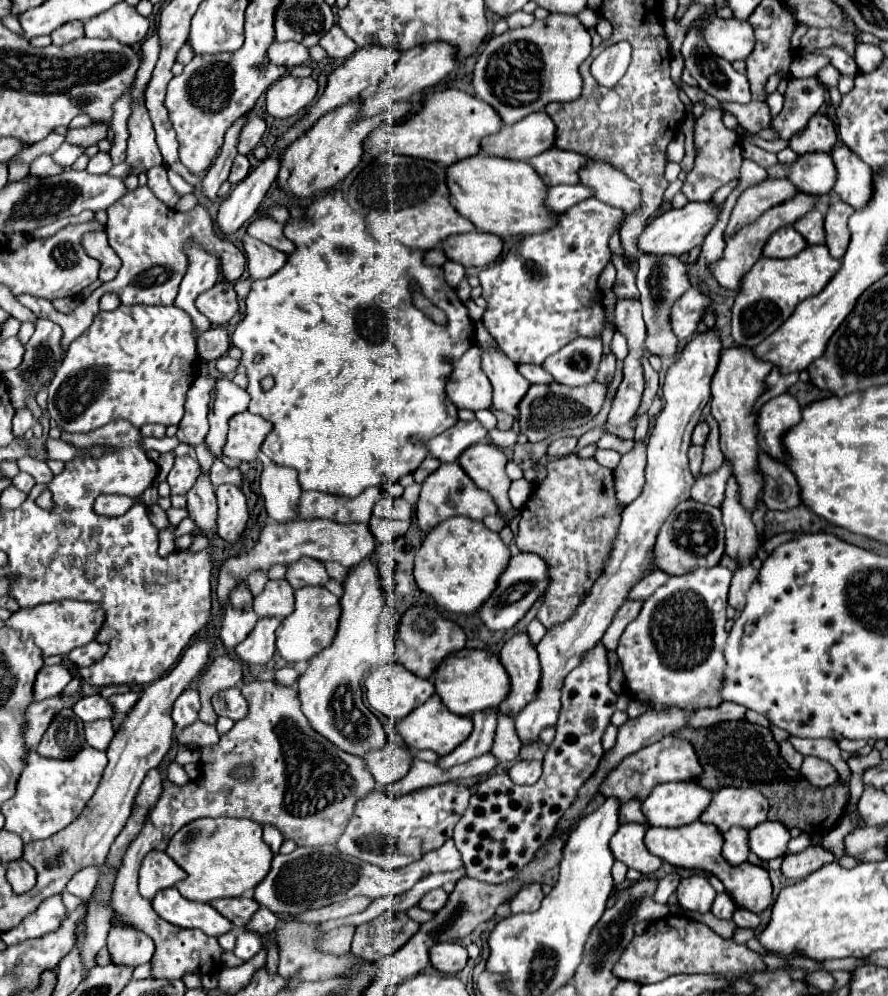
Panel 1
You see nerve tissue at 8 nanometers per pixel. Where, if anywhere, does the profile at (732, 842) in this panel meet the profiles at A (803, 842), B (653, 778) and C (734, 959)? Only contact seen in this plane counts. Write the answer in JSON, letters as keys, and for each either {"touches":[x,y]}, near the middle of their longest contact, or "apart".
{"A":"apart","B":"apart","C":"apart"}

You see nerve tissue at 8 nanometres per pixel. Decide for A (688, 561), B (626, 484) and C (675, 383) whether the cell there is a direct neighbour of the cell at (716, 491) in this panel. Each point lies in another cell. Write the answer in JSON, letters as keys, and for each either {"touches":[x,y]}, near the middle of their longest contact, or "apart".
{"A":{"touches":[704,503]},"B":"apart","C":{"touches":[691,486]}}

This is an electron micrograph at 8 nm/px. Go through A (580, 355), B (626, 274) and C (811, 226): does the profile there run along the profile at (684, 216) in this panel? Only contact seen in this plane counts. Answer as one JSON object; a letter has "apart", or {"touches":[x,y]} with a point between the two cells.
{"A":"apart","B":"apart","C":"apart"}

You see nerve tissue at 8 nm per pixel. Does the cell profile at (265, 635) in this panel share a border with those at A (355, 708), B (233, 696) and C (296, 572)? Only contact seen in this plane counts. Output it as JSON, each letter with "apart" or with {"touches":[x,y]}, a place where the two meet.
{"A":"apart","B":"apart","C":"apart"}

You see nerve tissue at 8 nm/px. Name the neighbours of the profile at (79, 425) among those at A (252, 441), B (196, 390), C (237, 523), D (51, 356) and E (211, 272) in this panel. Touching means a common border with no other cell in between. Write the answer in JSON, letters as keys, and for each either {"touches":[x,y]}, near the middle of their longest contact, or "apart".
{"A":"apart","B":{"touches":[185,399]},"C":"apart","D":{"touches":[52,373]},"E":{"touches":[187,315]}}

